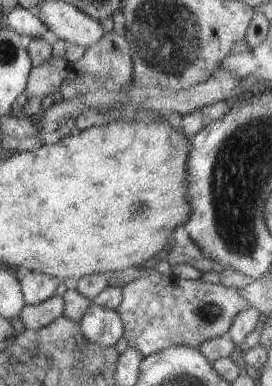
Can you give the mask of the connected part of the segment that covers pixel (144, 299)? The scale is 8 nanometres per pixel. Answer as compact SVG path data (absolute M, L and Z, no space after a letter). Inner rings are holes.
M147 269L122 287L122 301L115 310L122 322L122 337L127 345L146 357L172 345L197 348L208 339L220 337L228 331L232 319L246 309L250 309L250 305L238 295L238 289L200 279L181 279L173 274L162 275Z

